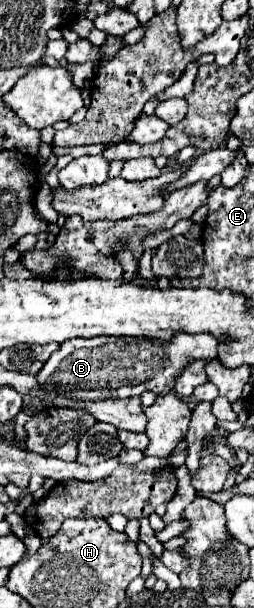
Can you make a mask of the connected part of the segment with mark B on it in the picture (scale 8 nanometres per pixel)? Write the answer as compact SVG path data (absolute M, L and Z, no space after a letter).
M177 334L171 342L155 342L147 338L71 338L61 344L57 352L51 354L49 362L39 370L37 378L47 390L59 394L69 394L79 400L107 400L107 398L131 398L143 392L153 392L155 396L169 394L175 384L175 376L193 360L217 358L219 338L213 334Z

